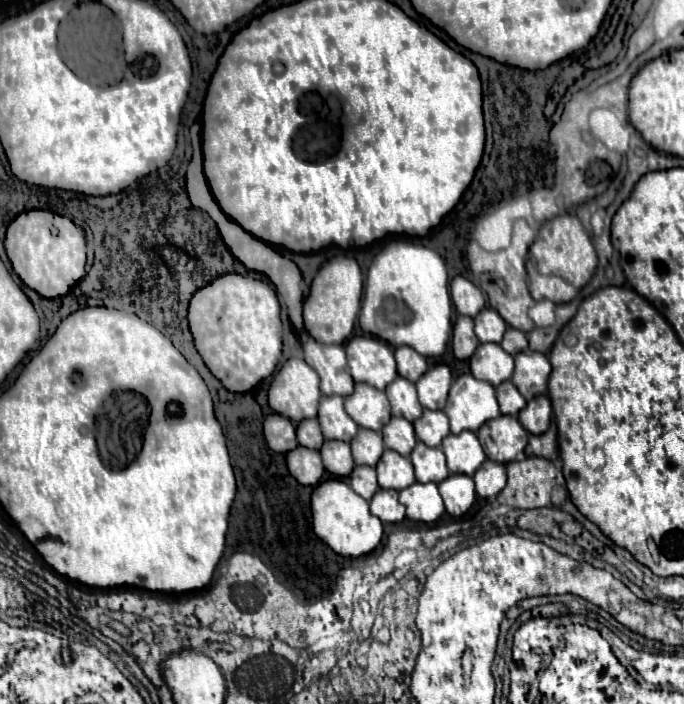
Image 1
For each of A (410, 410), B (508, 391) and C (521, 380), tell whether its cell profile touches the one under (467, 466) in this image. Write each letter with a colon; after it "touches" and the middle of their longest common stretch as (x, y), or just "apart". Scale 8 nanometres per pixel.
A: apart
B: apart
C: apart

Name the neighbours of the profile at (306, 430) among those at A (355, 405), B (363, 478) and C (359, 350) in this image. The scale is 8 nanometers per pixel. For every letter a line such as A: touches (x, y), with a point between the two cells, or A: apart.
A: apart
B: apart
C: apart

